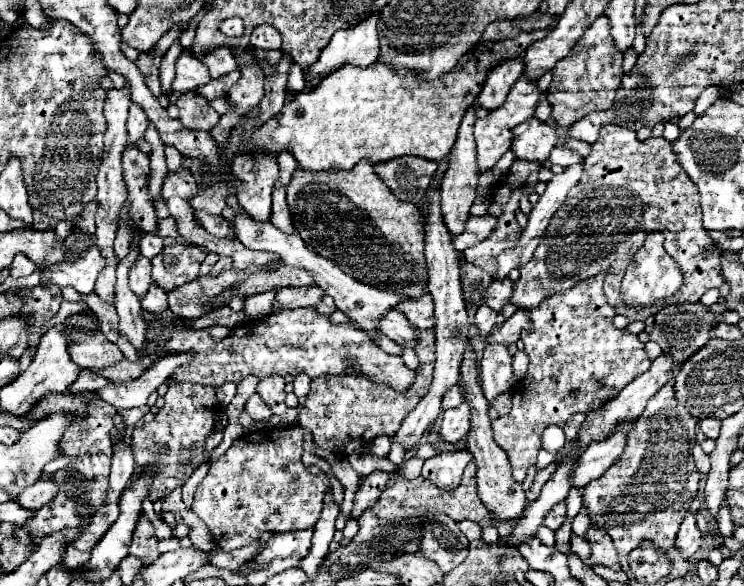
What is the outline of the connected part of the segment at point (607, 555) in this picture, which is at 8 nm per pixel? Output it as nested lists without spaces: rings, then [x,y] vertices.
[[[592,524],[588,534],[586,534],[586,540],[592,546],[592,560],[584,560],[584,564],[588,564],[588,566],[602,564],[602,566],[608,566],[612,570],[620,570],[620,562],[616,548],[614,548],[614,542],[602,528],[596,528]]]

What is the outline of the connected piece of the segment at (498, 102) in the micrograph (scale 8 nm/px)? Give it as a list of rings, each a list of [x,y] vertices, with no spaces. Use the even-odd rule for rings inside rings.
[[[512,58],[496,64],[496,68],[492,68],[492,72],[488,72],[484,80],[484,88],[478,96],[478,104],[488,110],[502,106],[512,84],[518,80],[522,72],[524,72],[522,58]]]

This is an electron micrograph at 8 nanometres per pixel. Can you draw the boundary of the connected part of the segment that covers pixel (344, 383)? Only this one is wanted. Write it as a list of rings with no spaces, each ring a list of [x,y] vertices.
[[[418,330],[414,344],[420,368],[416,370],[416,380],[408,392],[396,392],[388,384],[378,384],[366,374],[354,370],[354,358],[346,358],[348,372],[340,376],[318,376],[310,384],[308,400],[298,414],[298,422],[314,436],[316,444],[324,450],[342,454],[352,454],[354,450],[364,450],[376,436],[390,436],[400,428],[404,416],[418,404],[418,400],[428,392],[434,370],[434,330]]]

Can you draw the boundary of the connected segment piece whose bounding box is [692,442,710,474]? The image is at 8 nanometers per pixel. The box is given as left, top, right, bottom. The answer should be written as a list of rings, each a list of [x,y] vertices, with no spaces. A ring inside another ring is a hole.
[[[696,442],[696,448],[692,448],[692,456],[694,456],[694,460],[696,460],[698,472],[700,472],[700,474],[706,474],[706,472],[710,470],[710,458],[708,458],[698,446],[700,446],[700,444]]]

